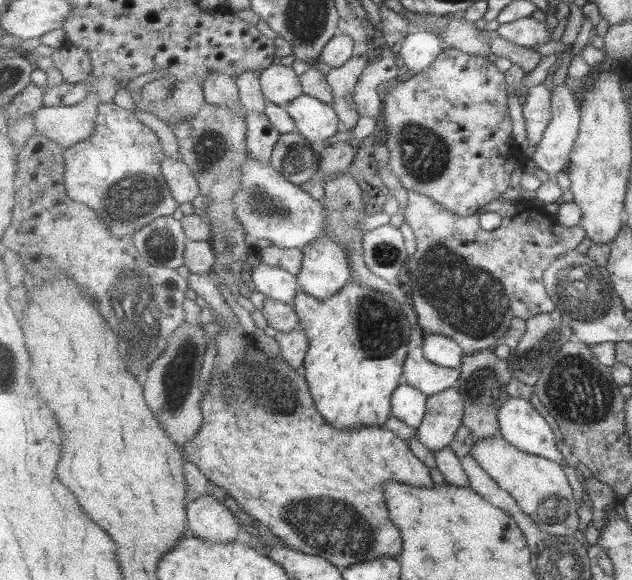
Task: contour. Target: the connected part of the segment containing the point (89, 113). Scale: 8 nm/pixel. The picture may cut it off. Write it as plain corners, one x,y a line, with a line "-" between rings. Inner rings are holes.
90,93
82,103
72,107
44,106
34,114
36,131
66,149
72,147
90,137
96,130
100,104
101,97

